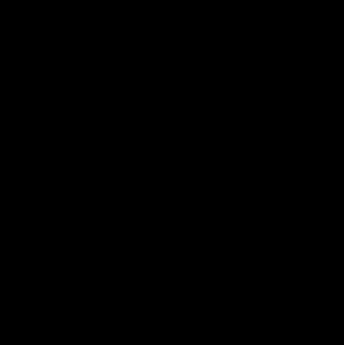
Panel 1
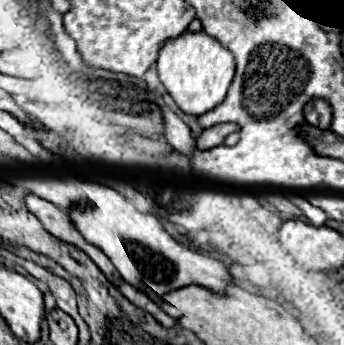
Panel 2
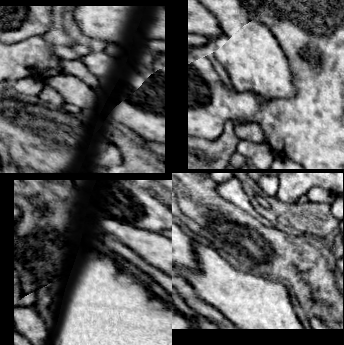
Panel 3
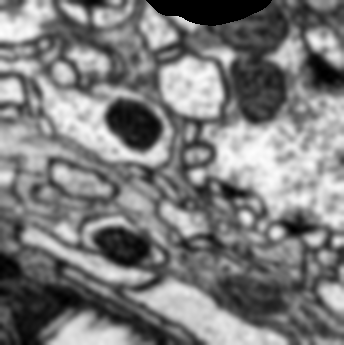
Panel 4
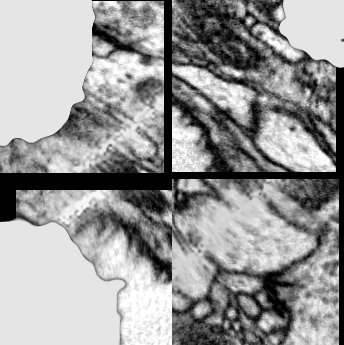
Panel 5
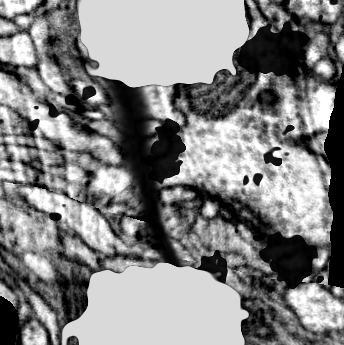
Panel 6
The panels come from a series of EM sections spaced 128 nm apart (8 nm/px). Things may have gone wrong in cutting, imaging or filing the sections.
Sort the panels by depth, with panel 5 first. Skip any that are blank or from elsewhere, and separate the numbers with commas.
5, 3, 4, 6, 2

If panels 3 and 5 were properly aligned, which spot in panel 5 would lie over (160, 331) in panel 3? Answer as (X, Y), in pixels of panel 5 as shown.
(181, 133)

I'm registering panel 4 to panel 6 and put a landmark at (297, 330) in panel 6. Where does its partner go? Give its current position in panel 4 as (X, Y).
(313, 312)

